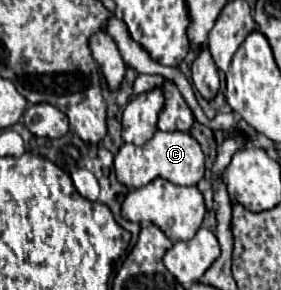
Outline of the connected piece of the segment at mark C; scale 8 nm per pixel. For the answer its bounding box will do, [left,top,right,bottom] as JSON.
[115,130,203,188]

